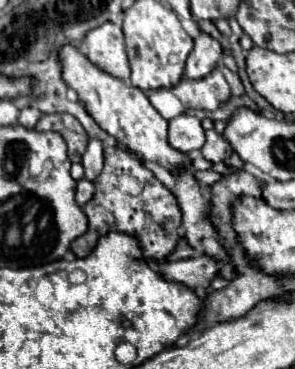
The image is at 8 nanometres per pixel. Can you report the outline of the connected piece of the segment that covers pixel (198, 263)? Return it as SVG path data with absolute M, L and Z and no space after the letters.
M194 255L182 261L170 261L160 271L162 279L186 285L192 291L206 289L208 283L216 277L216 261L206 255Z

